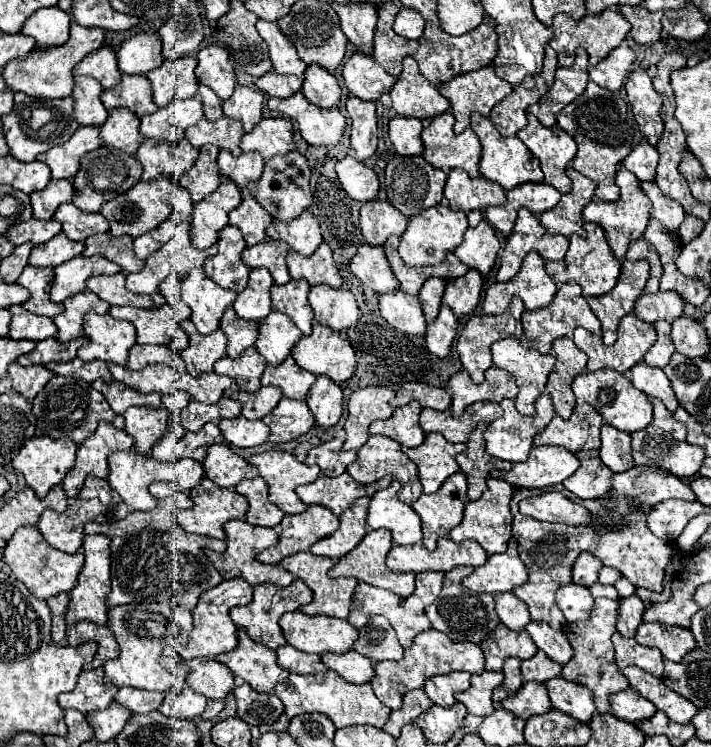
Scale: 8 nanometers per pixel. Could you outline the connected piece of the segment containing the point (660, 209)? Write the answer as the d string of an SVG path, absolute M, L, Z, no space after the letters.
M654 181L650 183L642 183L642 191L648 195L648 199L652 201L652 209L650 209L650 215L656 217L666 229L670 229L672 233L678 231L680 223L684 221L686 213L682 209L682 205L678 205L678 201L666 197L658 185Z

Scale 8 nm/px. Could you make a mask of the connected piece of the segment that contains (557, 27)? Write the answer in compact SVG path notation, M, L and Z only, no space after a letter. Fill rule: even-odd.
M606 9L598 15L584 15L580 21L574 21L570 15L558 15L554 17L554 39L550 41L550 47L558 53L558 63L562 67L570 67L576 57L576 49L584 47L590 55L590 65L598 65L604 57L608 57L630 33L630 23L620 15L620 11Z

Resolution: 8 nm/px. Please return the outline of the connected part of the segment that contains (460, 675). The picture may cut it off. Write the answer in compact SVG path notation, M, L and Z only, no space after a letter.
M452 671L446 675L438 675L426 681L424 691L426 695L440 707L450 707L456 705L456 693L466 691L470 685L470 677L472 673L466 671Z

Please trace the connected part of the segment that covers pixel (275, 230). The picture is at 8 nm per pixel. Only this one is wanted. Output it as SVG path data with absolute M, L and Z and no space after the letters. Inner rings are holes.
M304 211L300 217L292 219L288 223L272 221L272 225L266 229L266 233L270 239L288 243L292 251L296 251L304 257L314 253L322 243L320 225L308 211Z

